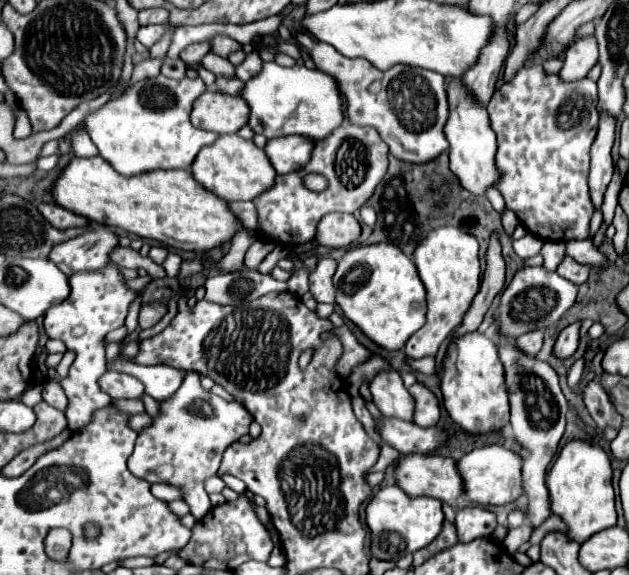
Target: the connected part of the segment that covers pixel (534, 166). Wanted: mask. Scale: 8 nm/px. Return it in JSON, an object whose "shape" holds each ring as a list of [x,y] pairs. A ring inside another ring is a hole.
{"shape":[[[539,63],[519,69],[509,83],[495,89],[487,105],[491,129],[495,131],[499,143],[495,161],[503,173],[503,181],[499,181],[497,189],[501,191],[507,209],[519,217],[521,225],[543,241],[587,239],[589,235],[589,221],[595,211],[588,187],[591,143],[595,141],[599,125],[595,107],[597,85],[593,79],[583,77],[567,83],[559,75],[545,73]]]}

